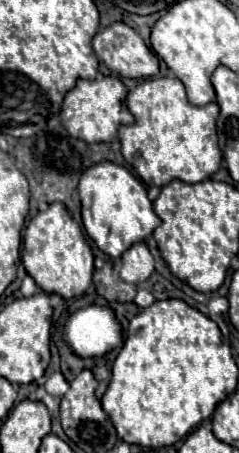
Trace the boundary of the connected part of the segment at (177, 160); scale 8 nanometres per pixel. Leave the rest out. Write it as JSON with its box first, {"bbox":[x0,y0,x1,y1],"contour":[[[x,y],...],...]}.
{"bbox":[118,77,222,187],"contour":[[[150,77],[140,81],[132,91],[128,91],[126,107],[134,115],[134,123],[122,125],[118,131],[122,155],[146,185],[164,187],[172,179],[200,183],[220,169],[222,153],[216,141],[218,105],[190,105],[180,79]]]}

